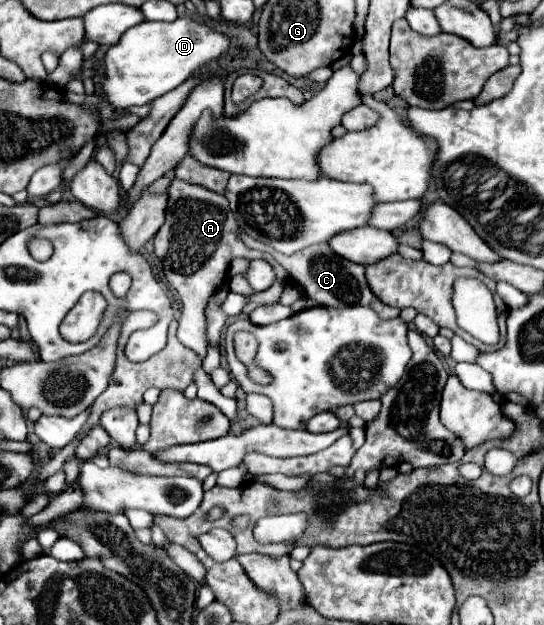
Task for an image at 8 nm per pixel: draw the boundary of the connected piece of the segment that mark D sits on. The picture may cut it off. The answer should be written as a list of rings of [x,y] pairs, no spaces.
[[[192,16],[174,22],[142,22],[122,34],[120,42],[110,46],[104,56],[104,76],[100,90],[104,100],[118,110],[144,106],[154,98],[178,88],[188,76],[210,60],[216,60],[228,48],[228,38],[214,32]]]

